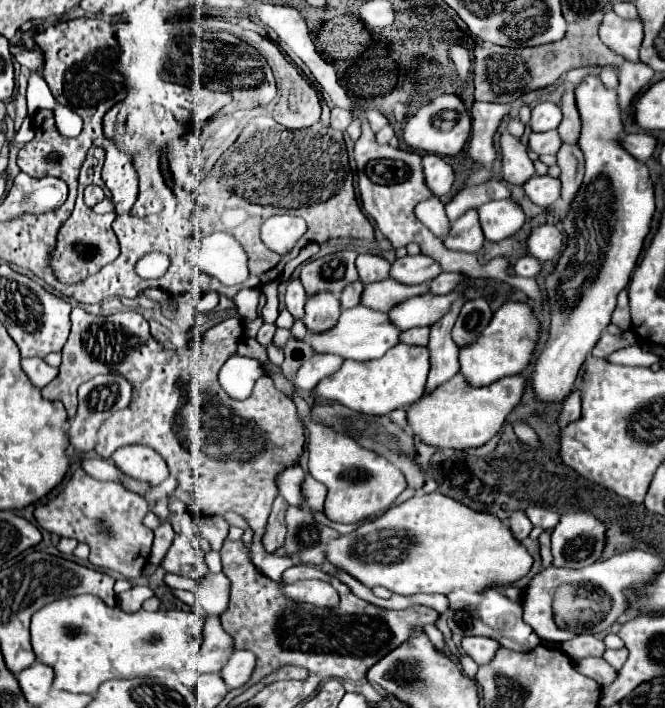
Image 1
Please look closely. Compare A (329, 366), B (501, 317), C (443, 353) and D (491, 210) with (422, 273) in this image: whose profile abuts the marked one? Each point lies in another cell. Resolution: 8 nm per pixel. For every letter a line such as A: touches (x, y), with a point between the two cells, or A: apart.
A: apart
B: apart
C: apart
D: apart

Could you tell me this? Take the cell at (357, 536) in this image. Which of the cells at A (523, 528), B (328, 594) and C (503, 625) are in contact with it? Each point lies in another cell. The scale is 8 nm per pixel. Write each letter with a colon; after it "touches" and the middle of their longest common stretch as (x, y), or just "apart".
A: touches (512, 533)
B: apart
C: touches (475, 591)

